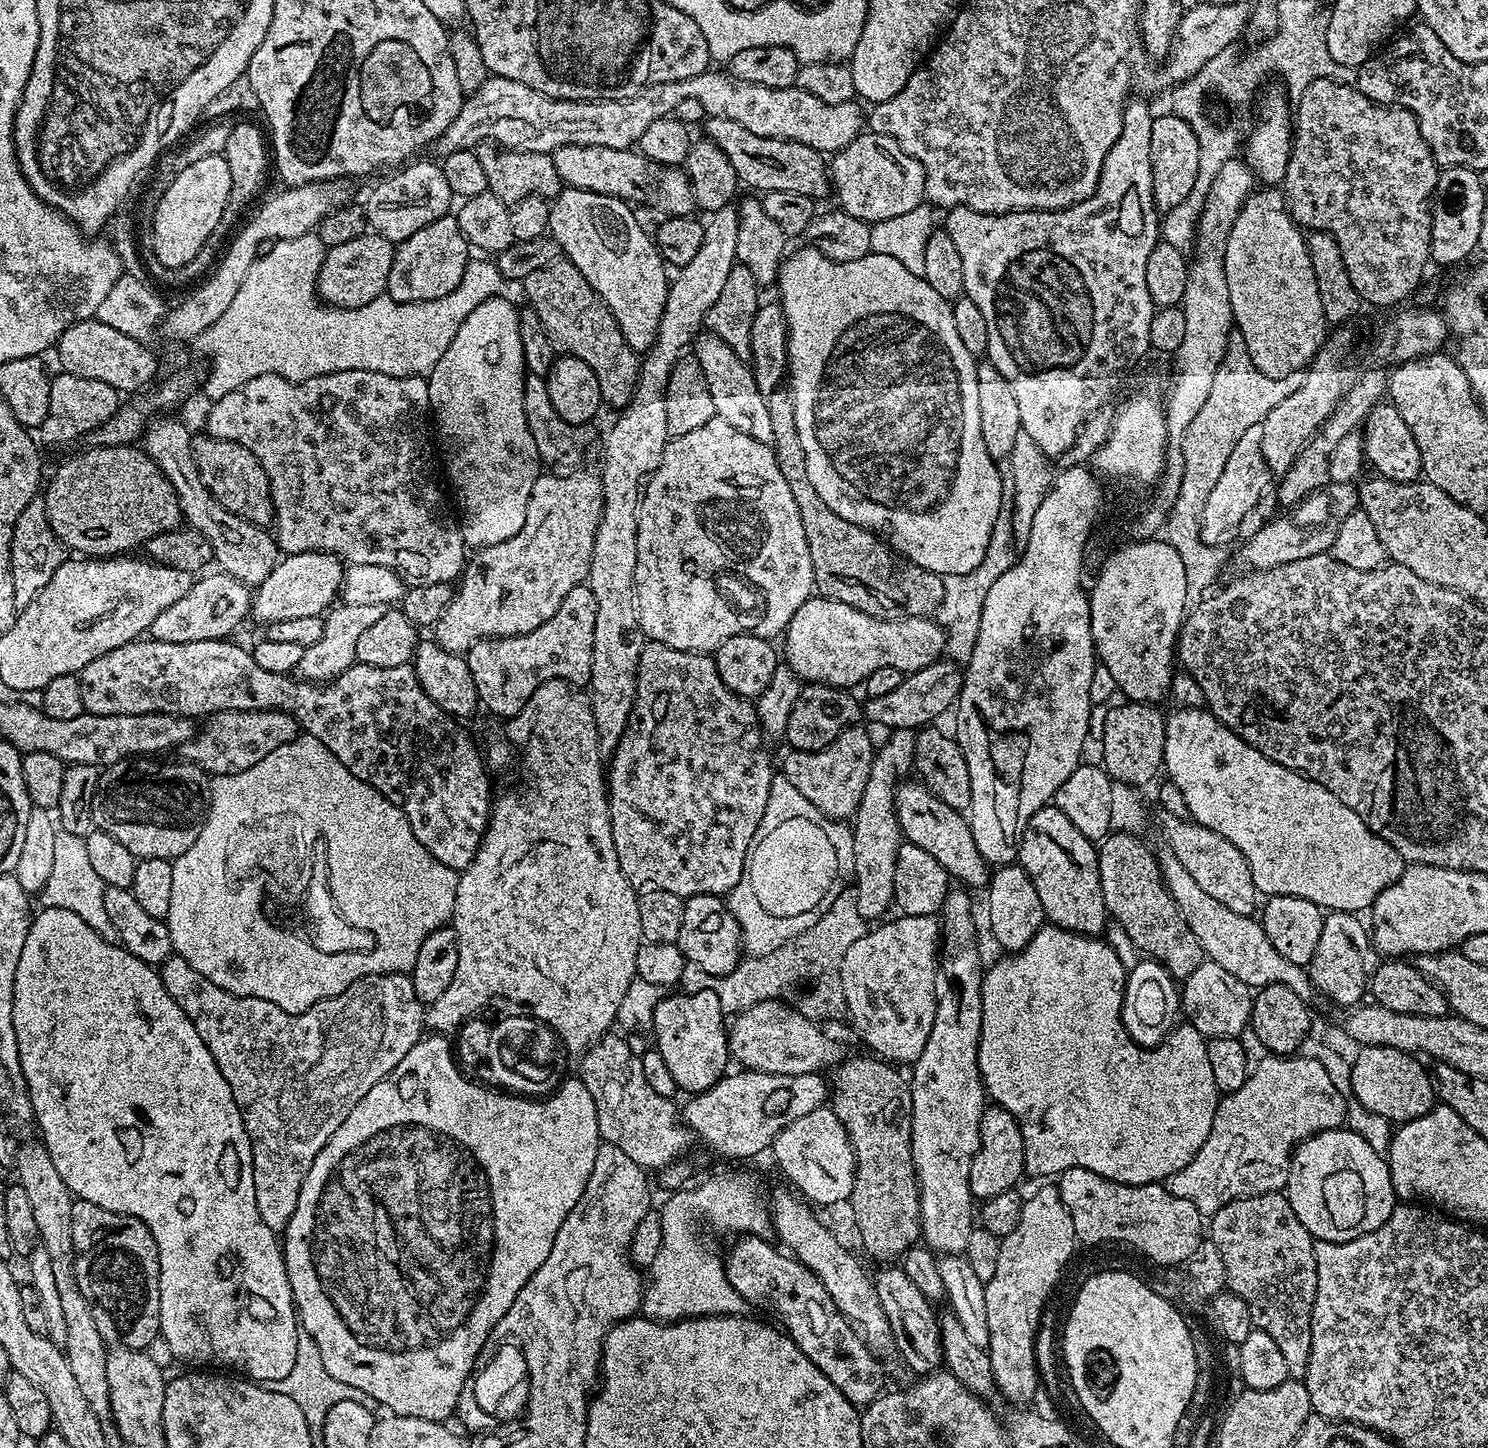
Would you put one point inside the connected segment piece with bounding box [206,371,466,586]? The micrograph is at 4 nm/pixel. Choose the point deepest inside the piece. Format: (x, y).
(359, 490)

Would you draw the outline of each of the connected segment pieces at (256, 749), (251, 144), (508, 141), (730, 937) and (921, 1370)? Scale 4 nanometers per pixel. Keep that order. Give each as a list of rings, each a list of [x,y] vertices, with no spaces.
[[[213,712],[205,724],[208,725],[179,745],[178,752],[189,764],[197,764],[213,777],[250,770],[250,766],[254,766],[254,762],[262,762],[270,750],[286,746],[286,742],[298,735],[297,720],[290,712]]]
[[[238,122],[232,124],[230,138],[226,138],[226,146],[222,153],[226,158],[226,166],[230,166],[230,198],[228,199],[228,205],[226,210],[222,210],[222,218],[218,218],[218,226],[214,226],[214,234],[210,234],[210,238],[206,238],[206,246],[202,246],[202,250],[198,250],[198,254],[194,254],[194,258],[190,258],[190,262],[186,262],[186,266],[173,268],[167,273],[170,283],[189,283],[188,285],[191,285],[193,282],[209,275],[210,269],[217,263],[218,257],[221,255],[222,245],[229,239],[233,229],[237,227],[236,219],[239,218],[240,211],[243,210],[248,200],[254,199],[259,194],[260,187],[263,186],[268,172],[270,176],[270,144],[262,128],[261,132],[256,124],[238,124]]]
[[[709,70],[698,74],[694,78],[686,78],[678,82],[662,82],[654,86],[646,86],[638,94],[634,94],[630,98],[618,98],[617,100],[559,100],[558,98],[550,98],[546,94],[538,94],[538,90],[530,90],[530,86],[522,86],[522,82],[514,82],[510,78],[502,78],[501,76],[489,75],[487,82],[477,90],[471,93],[465,99],[464,105],[458,110],[458,114],[454,118],[454,122],[450,122],[450,126],[446,126],[446,130],[436,139],[434,151],[437,152],[440,158],[448,156],[451,152],[458,150],[466,150],[467,148],[475,149],[476,145],[485,142],[491,142],[501,148],[508,148],[511,152],[547,152],[549,154],[555,148],[562,146],[610,146],[611,148],[632,148],[639,145],[643,132],[646,126],[650,126],[650,122],[658,122],[658,118],[663,116],[670,116],[675,113],[678,102],[682,102],[682,98],[698,98],[698,102],[702,102],[702,110],[708,116],[717,116],[718,118],[730,118],[730,122],[739,122],[742,126],[746,126],[746,130],[750,130],[750,134],[762,134],[762,138],[782,138],[790,142],[802,142],[802,146],[810,146],[814,150],[818,150],[821,154],[835,154],[841,152],[856,136],[860,135],[862,129],[866,124],[866,116],[862,111],[860,113],[861,105],[847,100],[841,104],[831,104],[830,102],[822,102],[822,98],[814,98],[814,94],[810,94],[806,90],[797,88],[771,88],[770,86],[758,86],[754,82],[746,82],[745,80],[736,80],[727,71],[715,72]]]
[[[702,894],[684,900],[682,930],[675,944],[680,948],[687,963],[702,966],[706,974],[717,978],[733,972],[742,959],[740,927],[727,903],[719,896]]]
[[[884,1266],[874,1279],[878,1290],[878,1302],[886,1313],[886,1322],[894,1330],[894,1342],[899,1359],[905,1360],[916,1374],[927,1374],[937,1371],[942,1364],[940,1350],[940,1321],[935,1312],[933,1301],[923,1296],[921,1290],[910,1282],[900,1266]]]

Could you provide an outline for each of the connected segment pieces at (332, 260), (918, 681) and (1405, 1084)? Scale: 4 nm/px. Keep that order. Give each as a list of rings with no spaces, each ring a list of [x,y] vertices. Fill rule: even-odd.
[[[371,230],[344,245],[327,249],[316,281],[317,295],[331,307],[357,309],[366,306],[387,291],[394,252],[393,241]]]
[[[941,658],[922,670],[907,673],[895,690],[867,697],[862,704],[862,716],[865,721],[869,720],[867,721],[869,725],[881,724],[884,730],[897,728],[920,730],[936,722],[948,707],[949,711],[959,701],[963,685],[964,674],[961,665]]]
[[[1369,1044],[1359,1049],[1356,1060],[1351,1061],[1351,1095],[1368,1112],[1381,1116],[1384,1120],[1393,1120],[1393,1125],[1405,1124],[1408,1120],[1422,1118],[1434,1107],[1438,1093],[1434,1076],[1419,1064],[1417,1057],[1410,1052],[1403,1052],[1390,1046]]]

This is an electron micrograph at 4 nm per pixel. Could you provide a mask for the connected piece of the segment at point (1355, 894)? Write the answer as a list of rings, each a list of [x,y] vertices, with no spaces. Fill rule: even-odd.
[[[1203,707],[1200,708],[1180,708],[1173,716],[1169,715],[1166,719],[1163,771],[1166,773],[1167,779],[1172,780],[1174,786],[1178,786],[1178,790],[1182,790],[1182,798],[1186,798],[1188,816],[1202,826],[1217,831],[1218,834],[1228,839],[1241,851],[1242,857],[1244,857],[1252,871],[1254,886],[1265,897],[1297,896],[1314,902],[1322,910],[1331,910],[1333,912],[1360,914],[1363,913],[1363,908],[1364,911],[1371,909],[1372,903],[1376,901],[1378,896],[1404,872],[1406,861],[1398,854],[1398,850],[1394,850],[1394,846],[1386,843],[1381,836],[1372,833],[1366,826],[1364,819],[1358,814],[1354,814],[1354,810],[1350,810],[1350,806],[1346,806],[1346,802],[1334,798],[1334,794],[1329,788],[1314,782],[1310,777],[1304,776],[1300,772],[1290,770],[1278,762],[1266,758],[1266,754],[1254,750],[1254,746],[1250,746],[1238,734],[1234,734],[1234,730],[1226,727],[1217,716],[1212,715]]]

